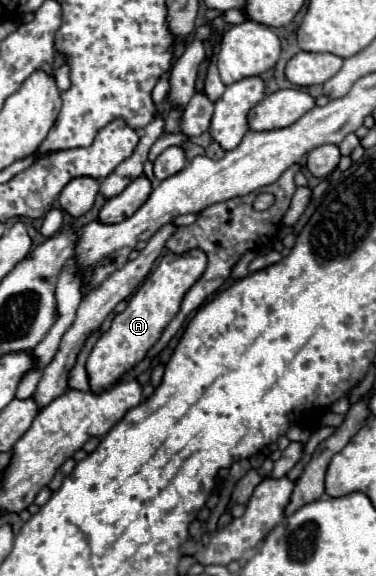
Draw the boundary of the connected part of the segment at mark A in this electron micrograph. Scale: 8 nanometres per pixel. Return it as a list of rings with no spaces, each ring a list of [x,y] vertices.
[[[189,250],[179,256],[167,252],[161,258],[157,268],[145,278],[141,288],[129,298],[127,308],[113,318],[111,328],[105,334],[101,334],[101,338],[93,346],[87,358],[89,386],[93,394],[101,394],[109,386],[117,384],[127,372],[131,372],[147,356],[153,344],[161,338],[165,326],[179,312],[185,292],[201,278],[205,266],[207,266],[207,258],[201,250]]]

